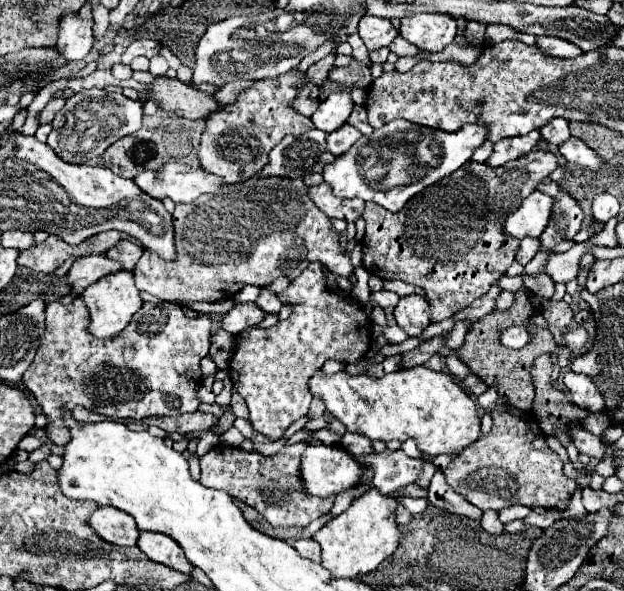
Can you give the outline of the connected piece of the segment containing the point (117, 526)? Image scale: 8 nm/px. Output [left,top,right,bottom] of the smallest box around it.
[87,507,139,547]

